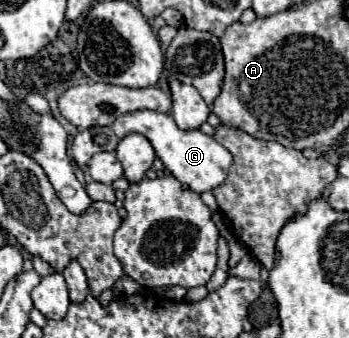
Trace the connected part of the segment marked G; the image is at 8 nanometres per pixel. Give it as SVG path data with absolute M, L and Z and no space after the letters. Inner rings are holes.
M143 110L143 112L119 116L111 124L111 130L117 134L117 138L127 136L129 132L143 134L155 148L155 154L163 162L163 166L183 184L183 188L193 190L195 194L213 192L215 188L223 186L229 178L229 170L233 166L231 152L227 152L227 148L223 148L215 138L205 136L201 130L191 130L191 132L179 130L175 120L167 114Z

